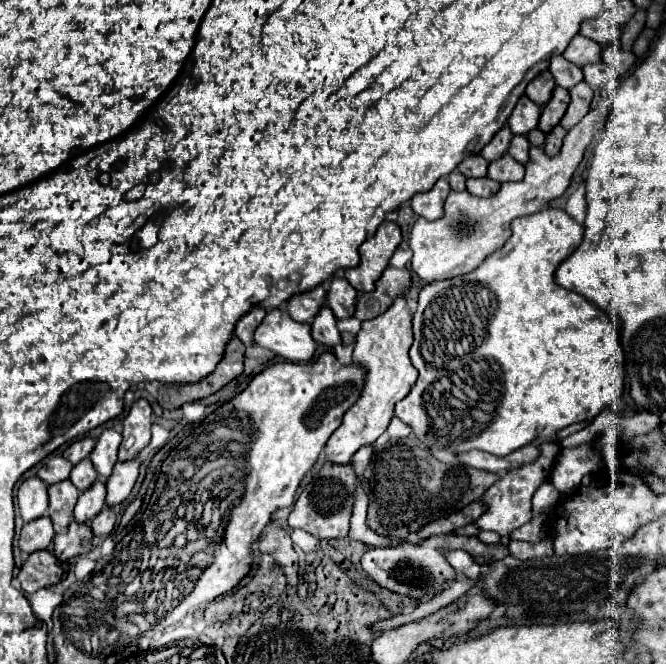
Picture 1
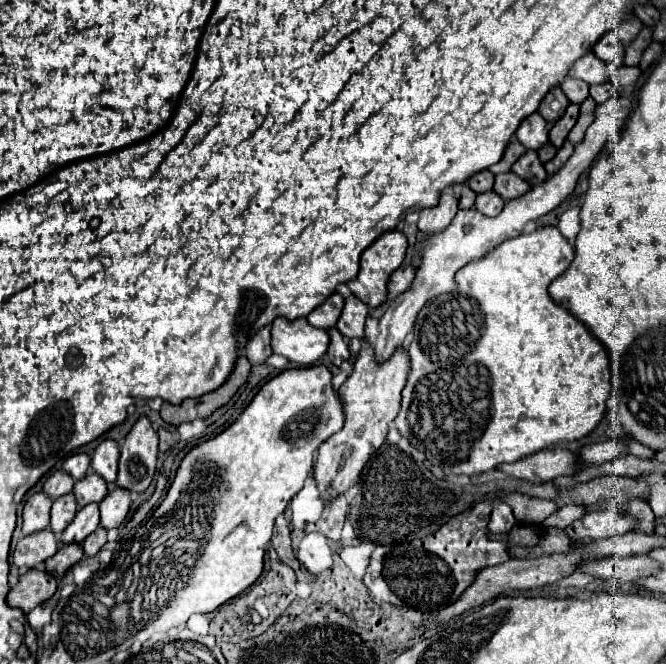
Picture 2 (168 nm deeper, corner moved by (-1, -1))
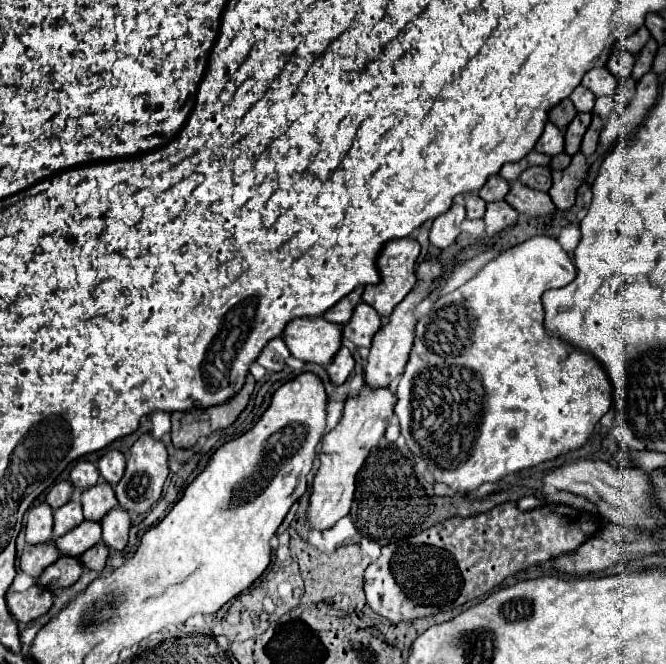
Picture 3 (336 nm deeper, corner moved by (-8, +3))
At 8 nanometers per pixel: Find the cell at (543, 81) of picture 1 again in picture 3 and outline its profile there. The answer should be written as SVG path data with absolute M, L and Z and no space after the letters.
M562 99L556 107L552 107L552 109L548 111L548 119L550 119L554 125L558 125L560 131L566 129L566 125L572 121L574 115L576 115L576 107L572 105L570 99Z

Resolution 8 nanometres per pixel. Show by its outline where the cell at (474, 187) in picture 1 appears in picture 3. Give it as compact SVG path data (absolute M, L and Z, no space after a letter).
M492 201L486 205L484 221L486 221L486 237L492 237L498 231L506 229L508 225L514 225L518 221L518 213L506 201Z

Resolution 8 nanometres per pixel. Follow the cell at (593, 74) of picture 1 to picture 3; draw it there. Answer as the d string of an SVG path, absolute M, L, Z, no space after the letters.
M602 95L596 97L596 105L594 105L594 113L600 115L602 119L608 119L608 113L614 109L614 99L610 95Z

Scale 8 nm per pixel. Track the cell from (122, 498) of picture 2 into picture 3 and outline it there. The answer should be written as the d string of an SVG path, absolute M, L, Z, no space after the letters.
M118 507L108 511L108 515L102 519L102 543L122 551L128 543L128 531L130 531L130 515Z

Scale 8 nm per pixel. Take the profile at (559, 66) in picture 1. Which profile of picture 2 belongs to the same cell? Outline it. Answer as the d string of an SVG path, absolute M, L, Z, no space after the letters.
M565 77L565 81L561 83L561 89L567 95L567 99L577 105L581 105L581 101L585 101L585 97L589 97L589 85L585 85L583 81L571 79L571 77Z

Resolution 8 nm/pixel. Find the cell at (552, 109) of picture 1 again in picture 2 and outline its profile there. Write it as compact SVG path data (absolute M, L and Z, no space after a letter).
M569 105L567 107L567 111L565 111L565 115L557 121L557 123L553 123L553 129L549 131L549 141L559 149L561 145L563 145L563 141L567 139L567 135L569 135L569 129L575 125L575 121L577 121L577 117L579 117L579 105Z

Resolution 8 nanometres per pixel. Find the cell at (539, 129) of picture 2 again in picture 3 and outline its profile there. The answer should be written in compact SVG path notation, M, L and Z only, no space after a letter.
M548 121L546 127L544 127L544 133L536 141L536 147L534 149L540 151L540 153L546 153L550 157L556 155L556 153L560 153L560 151L564 151L564 137L562 137L560 129Z

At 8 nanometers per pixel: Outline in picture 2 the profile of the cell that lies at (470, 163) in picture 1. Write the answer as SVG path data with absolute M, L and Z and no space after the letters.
M481 171L481 173L475 173L467 185L475 191L475 193L487 193L487 191L493 191L493 173L491 171Z

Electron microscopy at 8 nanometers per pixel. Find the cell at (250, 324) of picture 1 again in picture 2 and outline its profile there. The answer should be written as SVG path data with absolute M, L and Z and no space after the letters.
M267 325L265 329L261 329L259 333L255 333L247 347L245 347L245 357L253 363L253 365L261 365L267 361L267 357L271 357L271 327Z

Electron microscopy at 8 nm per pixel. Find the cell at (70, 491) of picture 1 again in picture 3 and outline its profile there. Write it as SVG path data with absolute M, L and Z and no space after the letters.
M75 489L70 501L54 511L54 539L84 521L80 495L81 491Z

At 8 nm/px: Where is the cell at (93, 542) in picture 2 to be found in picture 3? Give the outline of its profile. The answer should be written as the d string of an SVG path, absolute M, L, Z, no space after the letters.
M96 543L94 547L90 547L86 553L82 553L82 563L86 569L96 569L102 571L106 565L106 557L108 557L108 547L104 543Z

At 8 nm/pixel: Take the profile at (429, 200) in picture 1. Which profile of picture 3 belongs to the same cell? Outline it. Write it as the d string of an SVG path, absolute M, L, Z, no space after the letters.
M454 203L452 209L448 209L446 213L438 215L430 229L430 243L438 249L446 249L448 245L452 245L460 235L460 223L464 221L464 217L466 209L458 203Z

